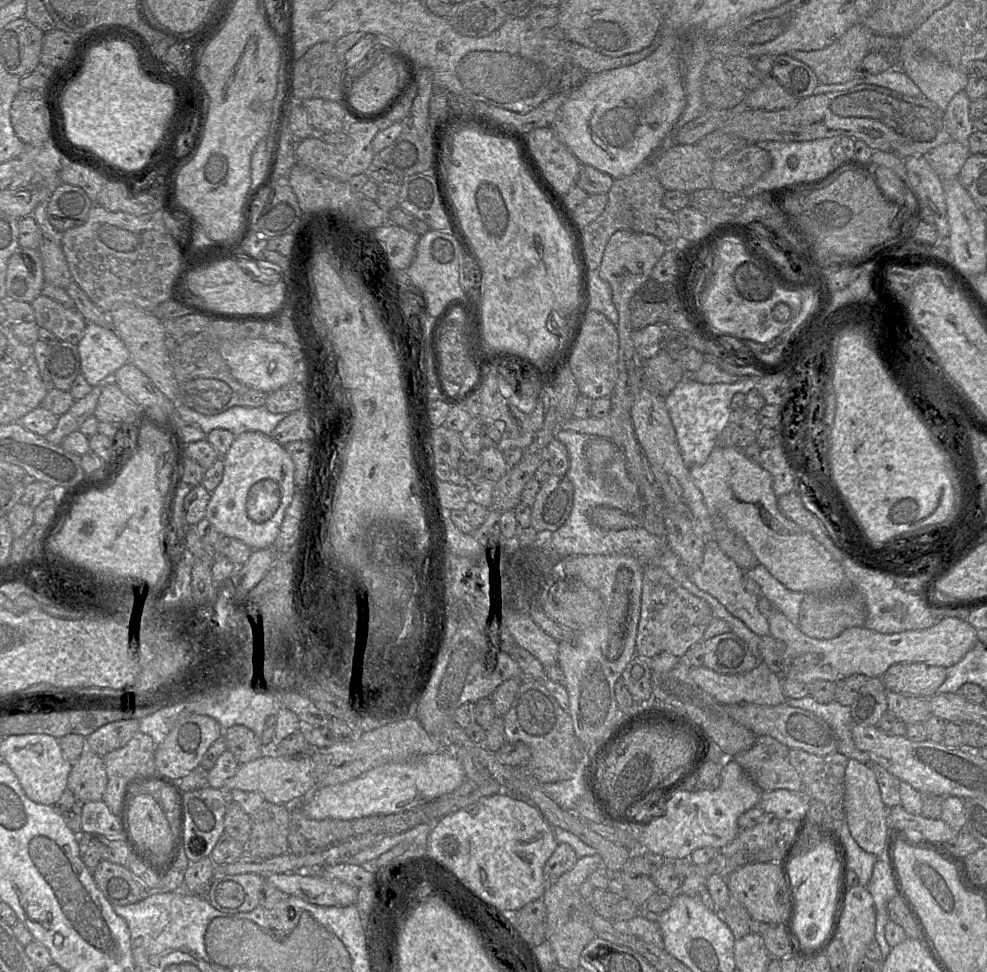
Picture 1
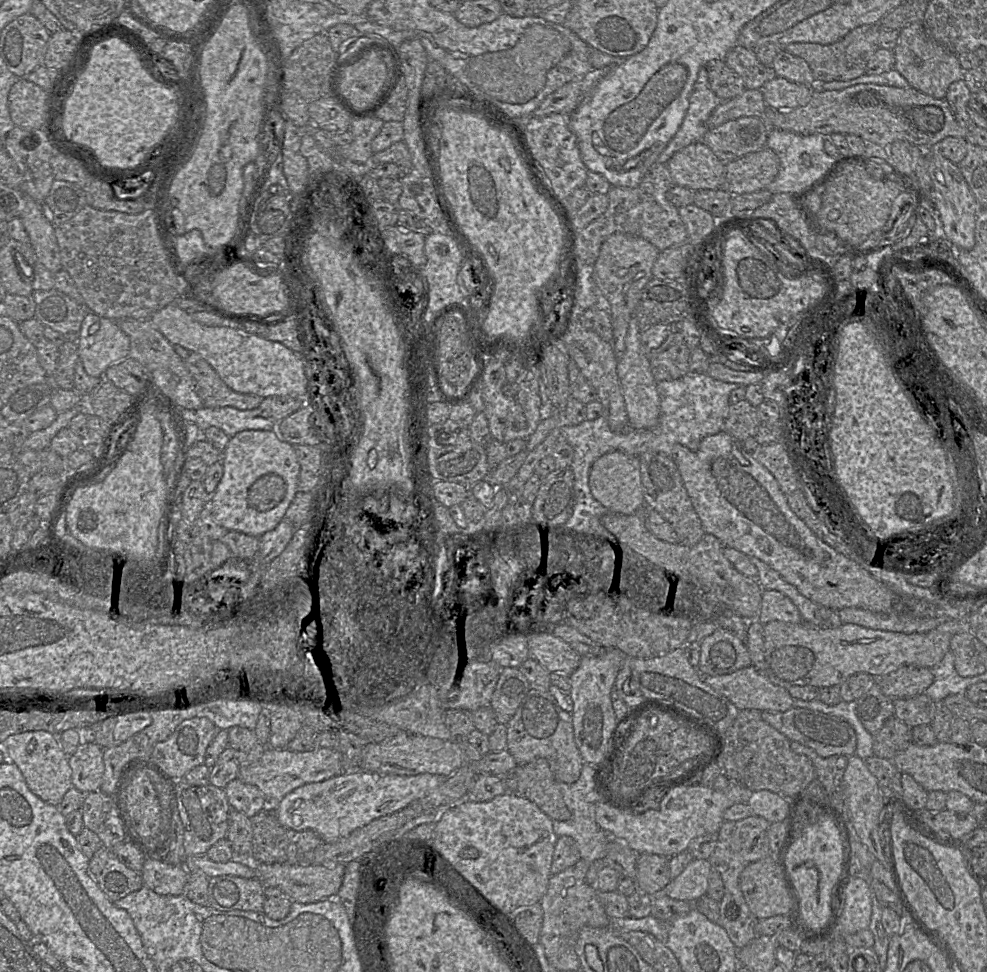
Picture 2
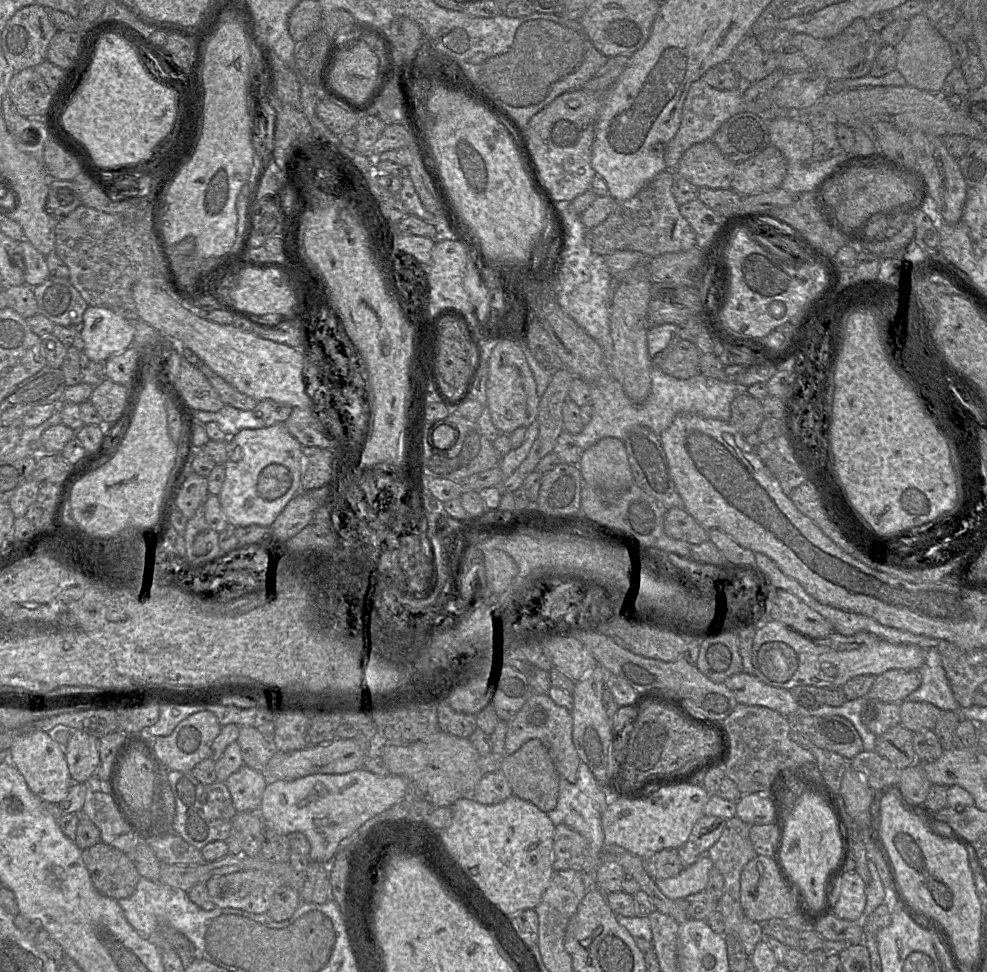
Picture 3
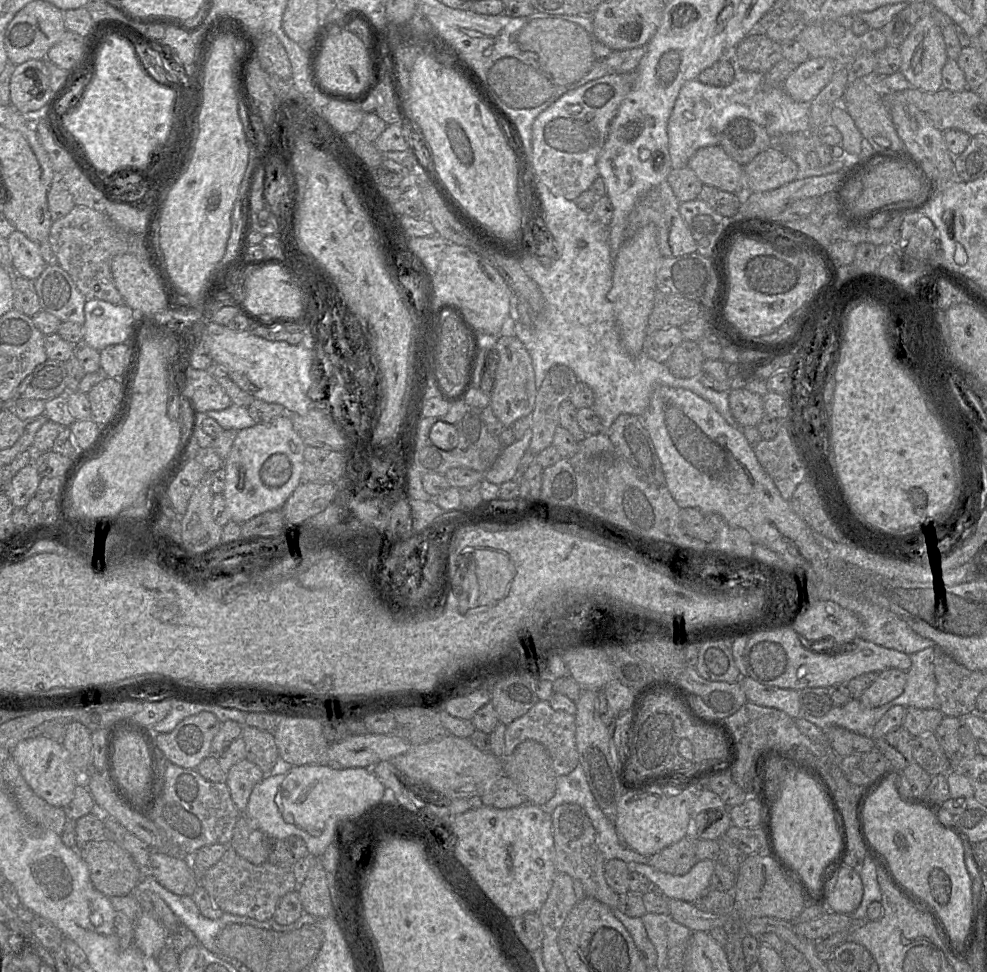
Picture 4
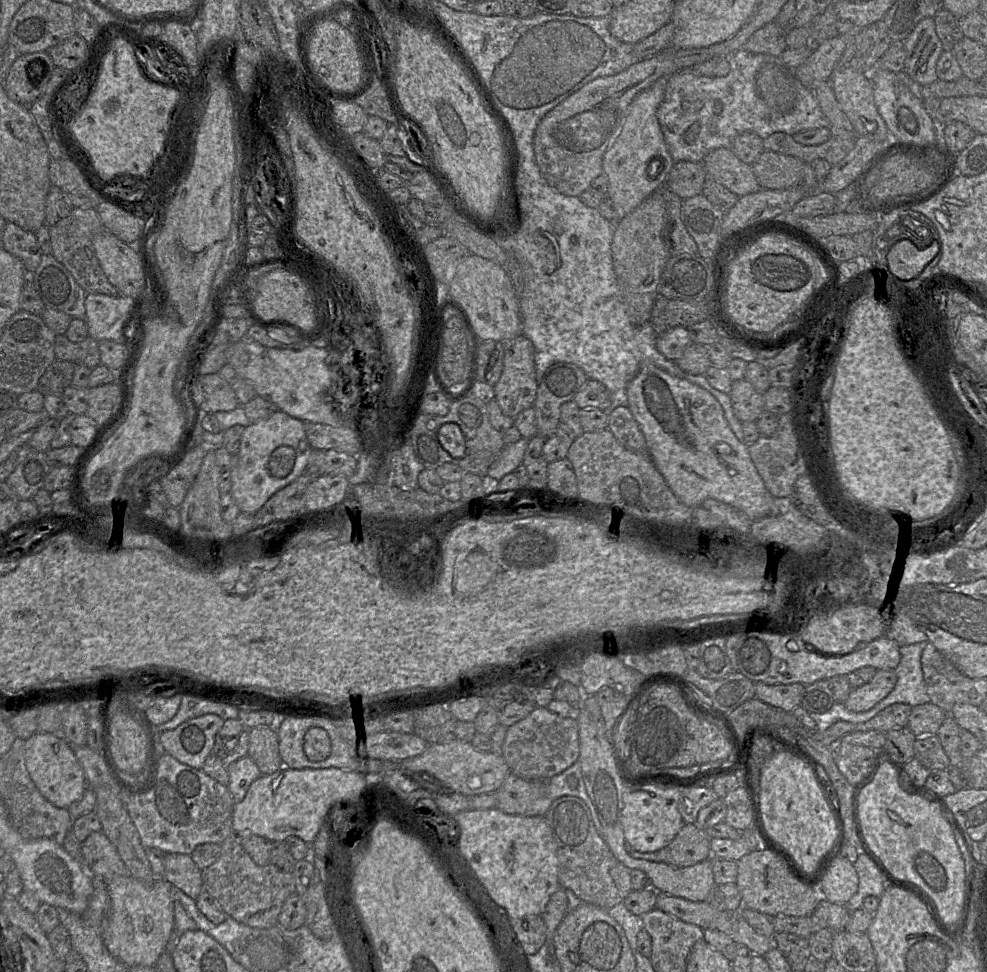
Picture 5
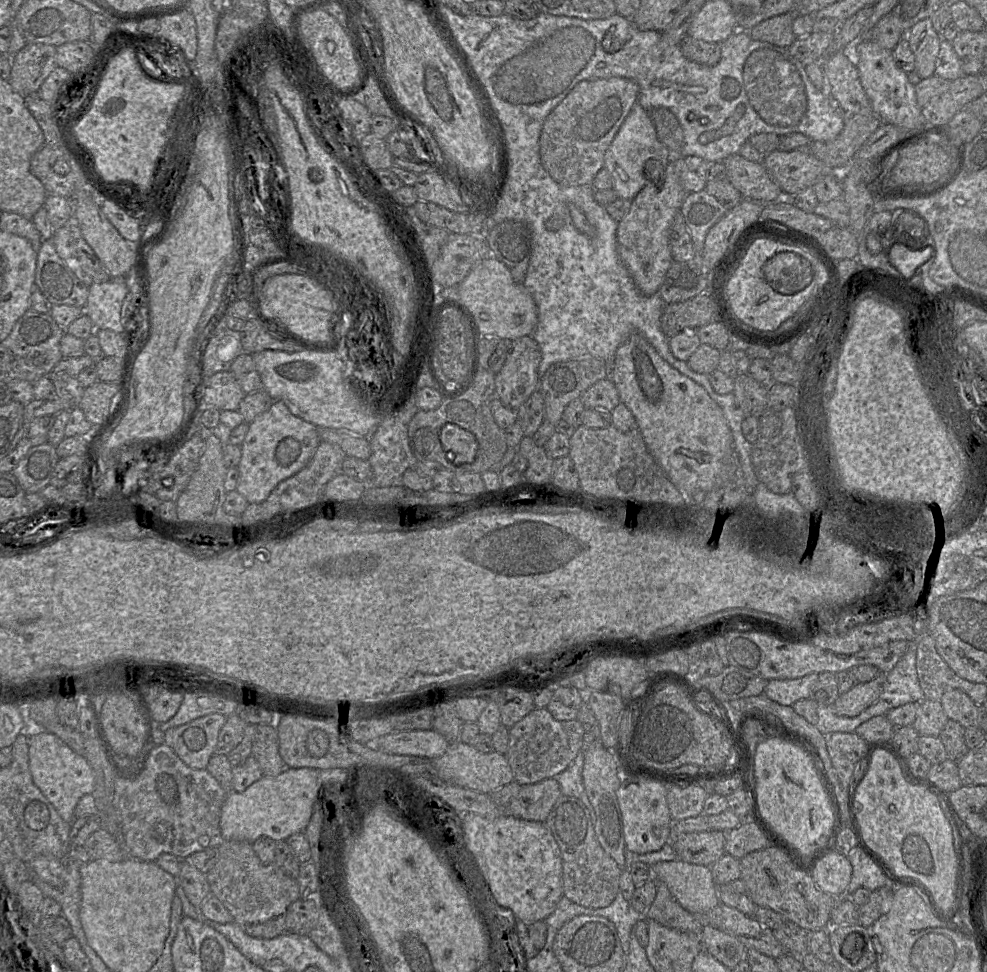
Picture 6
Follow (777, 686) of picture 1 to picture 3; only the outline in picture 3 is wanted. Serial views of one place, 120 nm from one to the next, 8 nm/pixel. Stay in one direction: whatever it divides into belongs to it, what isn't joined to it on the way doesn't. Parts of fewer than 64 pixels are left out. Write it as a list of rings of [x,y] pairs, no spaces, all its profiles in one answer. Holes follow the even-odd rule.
[[[741,672],[728,677],[724,684],[733,692],[739,704],[766,707],[777,711],[783,716],[798,712],[798,704],[790,690],[768,685],[754,675]]]

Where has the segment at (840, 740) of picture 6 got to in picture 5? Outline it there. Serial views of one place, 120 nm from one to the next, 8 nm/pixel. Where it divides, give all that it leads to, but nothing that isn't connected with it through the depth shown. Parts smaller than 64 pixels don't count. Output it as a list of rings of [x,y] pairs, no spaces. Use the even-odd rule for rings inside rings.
[[[839,741],[833,746],[834,761],[850,784],[859,784],[873,769],[880,755],[877,749]]]

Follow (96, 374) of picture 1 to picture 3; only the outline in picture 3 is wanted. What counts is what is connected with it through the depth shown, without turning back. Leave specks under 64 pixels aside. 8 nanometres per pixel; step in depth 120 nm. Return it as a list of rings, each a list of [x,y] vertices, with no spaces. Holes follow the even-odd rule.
[[[88,306],[83,315],[83,329],[79,333],[81,351],[95,362],[105,362],[110,357],[125,351],[134,344],[134,322],[131,322],[111,309]]]

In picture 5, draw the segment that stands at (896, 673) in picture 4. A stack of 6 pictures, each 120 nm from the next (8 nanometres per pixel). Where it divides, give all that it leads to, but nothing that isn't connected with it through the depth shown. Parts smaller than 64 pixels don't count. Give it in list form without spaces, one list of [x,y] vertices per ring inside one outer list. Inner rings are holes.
[[[878,670],[868,683],[852,688],[844,702],[853,712],[865,712],[884,699],[895,687],[897,675],[894,670]]]

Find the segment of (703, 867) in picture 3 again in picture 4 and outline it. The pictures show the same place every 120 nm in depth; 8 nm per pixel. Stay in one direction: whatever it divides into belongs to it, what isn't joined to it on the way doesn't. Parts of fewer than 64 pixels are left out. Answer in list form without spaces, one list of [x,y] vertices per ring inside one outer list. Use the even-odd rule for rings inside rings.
[[[700,860],[685,874],[674,875],[661,872],[649,864],[636,862],[627,863],[629,871],[644,875],[666,898],[694,902],[701,894],[710,888],[710,879],[715,867],[712,860]]]

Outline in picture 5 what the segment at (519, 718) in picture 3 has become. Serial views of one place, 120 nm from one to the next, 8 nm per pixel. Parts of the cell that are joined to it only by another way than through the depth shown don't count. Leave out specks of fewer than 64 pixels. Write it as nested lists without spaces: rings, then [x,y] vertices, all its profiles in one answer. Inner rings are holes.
[[[536,706],[528,716],[508,727],[502,756],[512,774],[527,780],[548,780],[579,758],[577,720],[562,717],[547,707]]]

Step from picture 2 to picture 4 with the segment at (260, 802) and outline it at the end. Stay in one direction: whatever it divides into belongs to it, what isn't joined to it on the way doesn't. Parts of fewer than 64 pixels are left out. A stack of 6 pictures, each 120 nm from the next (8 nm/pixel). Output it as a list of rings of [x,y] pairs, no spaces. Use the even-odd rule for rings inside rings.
[[[247,759],[239,761],[230,768],[226,776],[226,785],[240,814],[245,813],[254,786],[265,777],[262,770]]]

